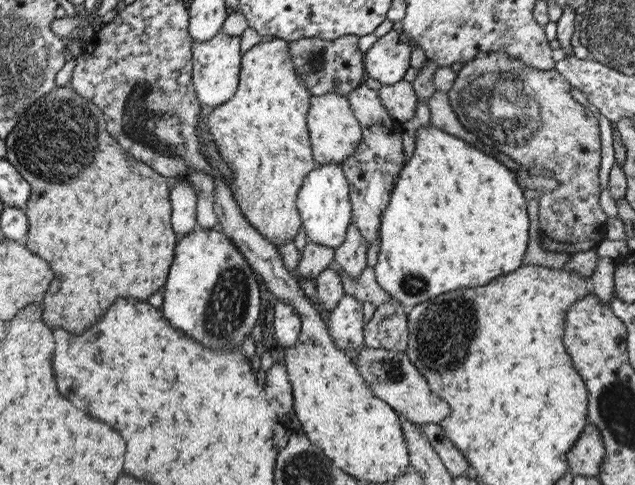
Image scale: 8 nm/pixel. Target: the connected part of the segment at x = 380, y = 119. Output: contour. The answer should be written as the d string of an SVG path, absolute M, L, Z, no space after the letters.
M361 83L346 96L349 108L353 110L353 116L361 126L361 140L355 146L353 154L341 162L345 180L349 184L351 220L369 245L378 237L381 213L388 203L395 179L405 163L401 149L403 127L385 112L377 94Z

